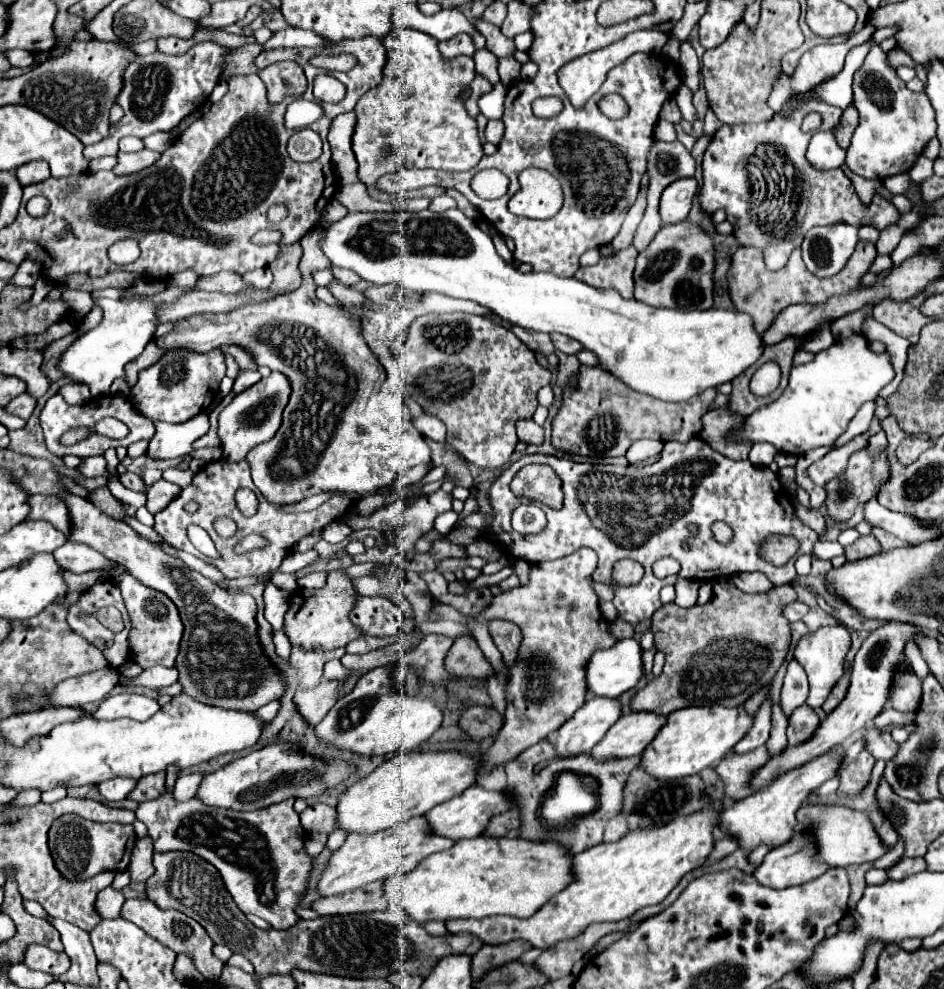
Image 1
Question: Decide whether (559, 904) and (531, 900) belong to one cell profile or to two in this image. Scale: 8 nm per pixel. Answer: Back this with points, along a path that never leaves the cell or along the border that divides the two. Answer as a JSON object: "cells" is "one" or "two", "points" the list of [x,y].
{"cells":"two","points":[[454,920],[483,919],[484,917],[496,915],[519,918],[532,917],[556,893],[565,889],[572,882],[571,854]]}

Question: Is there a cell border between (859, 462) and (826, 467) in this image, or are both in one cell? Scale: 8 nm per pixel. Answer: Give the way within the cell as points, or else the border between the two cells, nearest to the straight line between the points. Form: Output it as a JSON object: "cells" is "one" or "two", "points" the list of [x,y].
{"cells":"two","points":[[824,488],[825,484],[830,479],[837,477],[839,475],[839,472],[846,468],[848,459],[856,451],[860,451],[860,449],[867,448]]}

